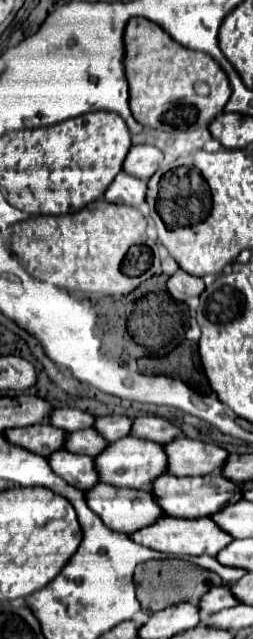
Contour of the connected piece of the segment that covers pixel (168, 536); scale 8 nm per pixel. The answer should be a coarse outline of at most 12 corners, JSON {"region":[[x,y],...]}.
{"region":[[211,518],[157,520],[131,538],[173,556],[217,556],[233,536]]}

